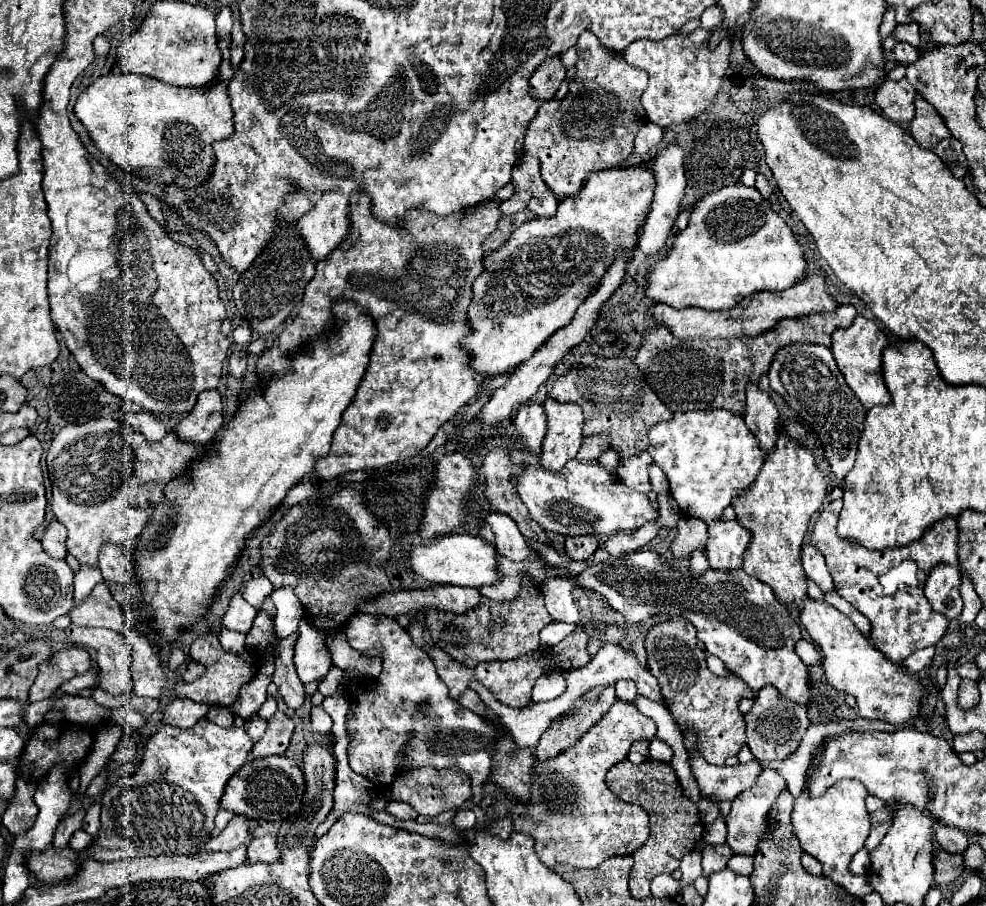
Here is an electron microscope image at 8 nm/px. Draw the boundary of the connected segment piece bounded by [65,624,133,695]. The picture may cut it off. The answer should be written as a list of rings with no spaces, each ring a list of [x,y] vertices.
[[[70,624],[65,629],[67,641],[77,645],[87,645],[97,651],[97,663],[101,663],[103,679],[99,687],[113,695],[127,695],[133,691],[131,675],[131,645],[129,641],[113,629],[87,629]]]

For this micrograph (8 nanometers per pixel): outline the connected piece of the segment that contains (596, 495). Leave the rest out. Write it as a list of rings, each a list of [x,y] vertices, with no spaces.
[[[569,461],[558,472],[541,467],[523,467],[515,477],[515,489],[531,517],[545,529],[557,535],[613,535],[639,529],[645,521],[657,517],[647,495],[623,485],[615,475],[607,473],[597,461]]]

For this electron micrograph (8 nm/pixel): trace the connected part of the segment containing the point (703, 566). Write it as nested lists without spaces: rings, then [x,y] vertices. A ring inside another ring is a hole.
[[[695,551],[693,553],[693,559],[691,559],[691,565],[689,565],[689,571],[691,571],[691,575],[695,575],[695,577],[701,577],[701,573],[705,573],[709,569],[709,563],[707,563],[707,557],[705,557],[705,553],[701,553],[701,551]]]

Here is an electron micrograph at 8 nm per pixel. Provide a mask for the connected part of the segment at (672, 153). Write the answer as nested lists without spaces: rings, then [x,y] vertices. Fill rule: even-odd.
[[[669,145],[665,147],[655,161],[651,163],[653,173],[657,177],[657,187],[655,187],[655,199],[653,199],[653,207],[649,217],[643,223],[643,233],[639,237],[639,249],[647,255],[657,253],[659,249],[663,249],[663,241],[669,237],[669,231],[675,223],[675,217],[681,209],[681,195],[683,195],[683,187],[685,187],[685,171],[683,171],[683,151],[677,145]]]

